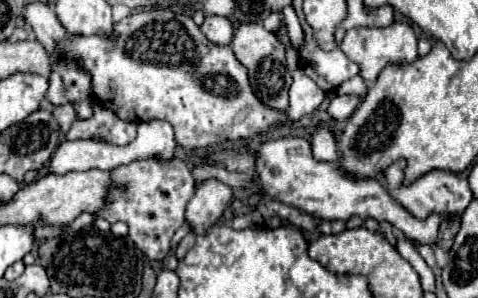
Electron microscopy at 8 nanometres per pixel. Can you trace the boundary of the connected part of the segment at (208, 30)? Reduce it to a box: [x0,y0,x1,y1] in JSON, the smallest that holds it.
[201,16,233,46]

